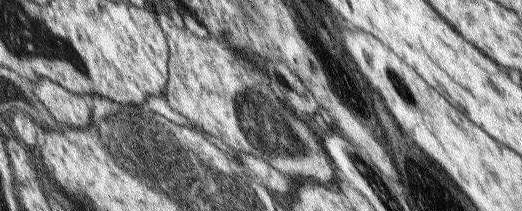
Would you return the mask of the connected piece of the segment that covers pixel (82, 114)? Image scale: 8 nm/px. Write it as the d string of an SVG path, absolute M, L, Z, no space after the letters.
M37 79L37 82L30 83L33 94L47 108L55 122L71 128L91 126L92 109L81 95L69 92L49 79Z

